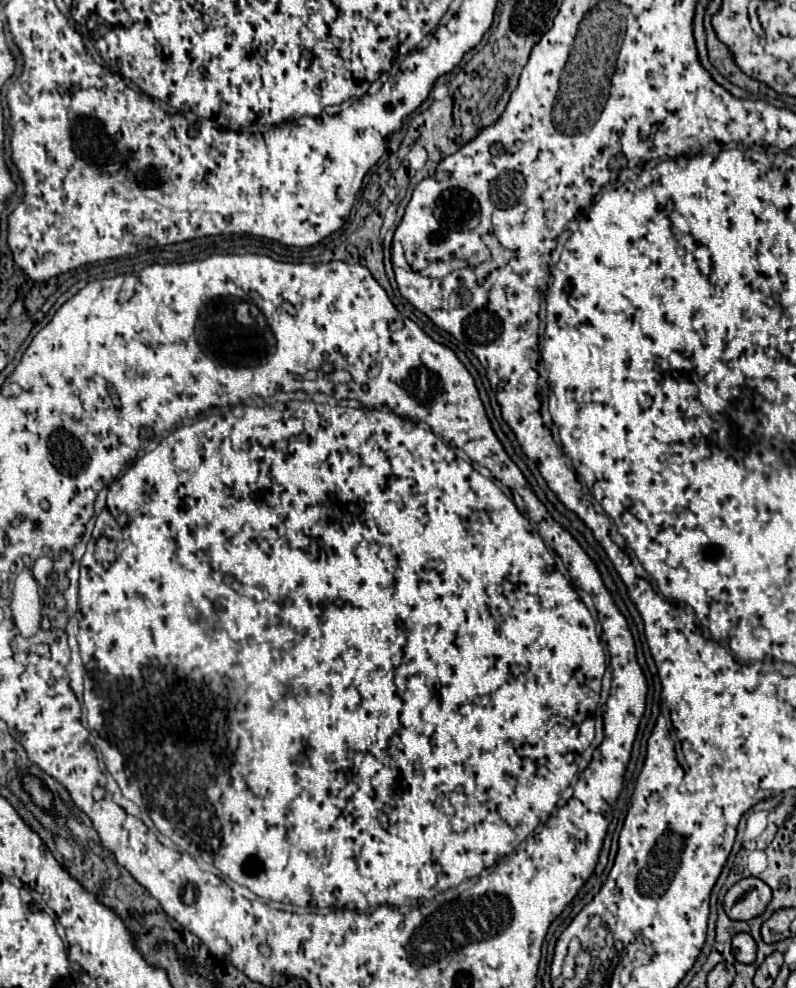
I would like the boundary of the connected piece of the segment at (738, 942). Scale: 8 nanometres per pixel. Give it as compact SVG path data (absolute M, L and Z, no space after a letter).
M736 934L732 938L732 954L742 964L752 964L756 960L756 942L750 934Z

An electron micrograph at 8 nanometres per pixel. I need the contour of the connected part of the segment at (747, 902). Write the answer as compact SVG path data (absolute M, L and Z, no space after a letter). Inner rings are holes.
M742 878L724 898L724 912L730 920L750 920L764 912L772 900L772 890L758 878Z

